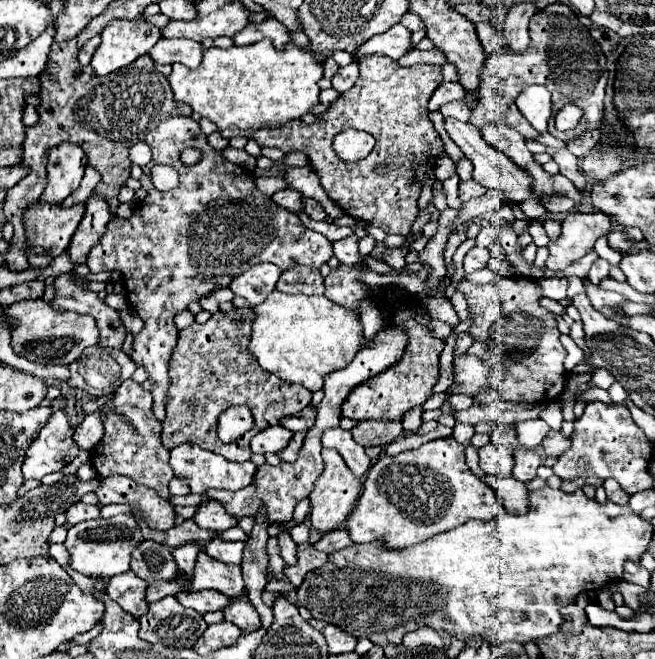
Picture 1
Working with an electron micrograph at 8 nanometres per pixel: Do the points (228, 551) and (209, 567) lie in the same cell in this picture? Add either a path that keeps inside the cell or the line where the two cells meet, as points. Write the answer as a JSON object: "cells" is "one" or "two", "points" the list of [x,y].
{"cells":"two","points":[[204,548],[207,551],[207,554],[215,558],[215,560],[220,560],[221,562],[234,565],[240,565]]}

